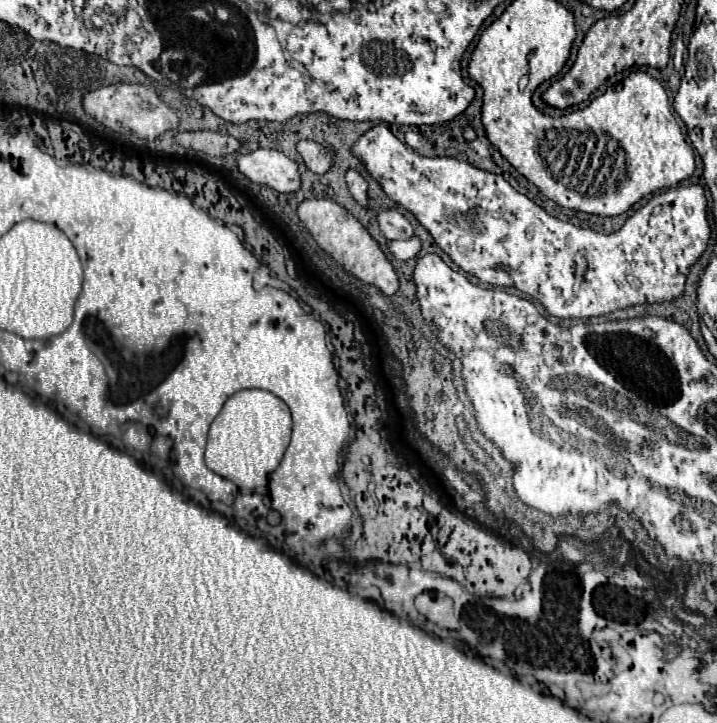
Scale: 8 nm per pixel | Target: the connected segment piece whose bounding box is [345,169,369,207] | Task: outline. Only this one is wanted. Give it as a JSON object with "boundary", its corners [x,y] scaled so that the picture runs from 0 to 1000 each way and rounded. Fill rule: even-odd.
{"boundary":[[[487,234],[484,237],[484,256],[487,256],[487,264],[490,264],[490,270],[506,284],[506,286],[512,286],[512,278],[515,278],[515,272],[512,272],[512,256],[509,256],[509,250],[506,250],[506,245],[498,239],[498,237],[492,237],[492,234]]]}

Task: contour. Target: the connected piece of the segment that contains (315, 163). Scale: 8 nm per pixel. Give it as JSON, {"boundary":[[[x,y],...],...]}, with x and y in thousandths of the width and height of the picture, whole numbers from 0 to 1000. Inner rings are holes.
{"boundary":[[[417,195],[414,198],[414,212],[420,214],[425,231],[434,239],[450,242],[453,237],[462,234],[462,209],[456,209],[453,203],[448,203],[439,195]]]}

